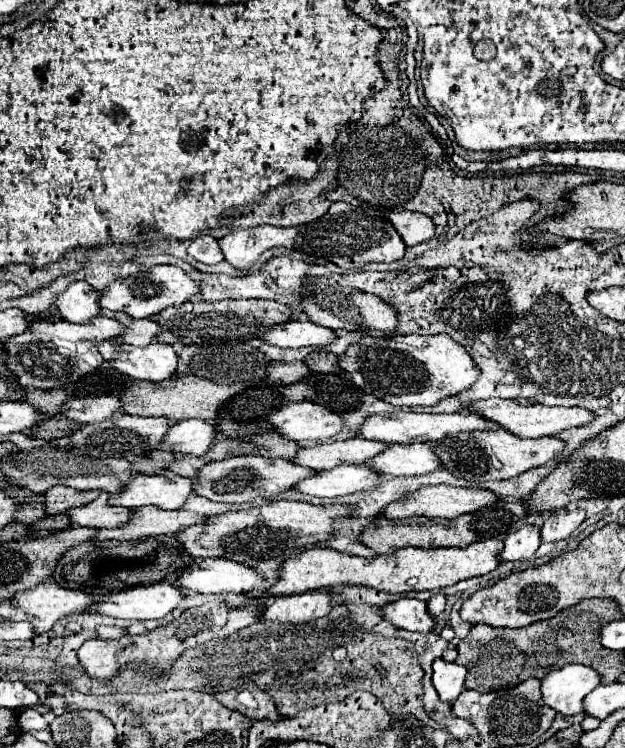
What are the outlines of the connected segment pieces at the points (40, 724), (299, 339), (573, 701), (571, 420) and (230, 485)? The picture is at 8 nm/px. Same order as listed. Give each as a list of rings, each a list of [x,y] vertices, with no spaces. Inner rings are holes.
[[[27,709],[21,717],[19,717],[19,727],[21,731],[31,731],[31,729],[47,729],[47,721],[41,717],[41,713],[37,713],[35,709]]]
[[[287,321],[269,329],[261,339],[275,347],[323,347],[335,339],[331,329],[311,325],[311,321]]]
[[[565,665],[549,671],[541,679],[541,695],[545,705],[561,715],[583,717],[583,699],[599,685],[597,671],[585,665]]]
[[[485,399],[475,401],[467,407],[469,413],[477,413],[489,421],[495,421],[495,425],[503,427],[505,431],[517,435],[517,437],[545,437],[559,433],[569,427],[587,425],[593,421],[593,413],[581,407],[547,407],[541,403],[531,403],[529,399]]]
[[[241,455],[241,457],[229,457],[223,461],[213,461],[197,471],[197,479],[193,479],[193,493],[207,497],[211,501],[225,501],[225,503],[247,503],[253,501],[253,497],[273,497],[281,491],[291,489],[297,481],[303,481],[307,477],[315,475],[315,471],[293,465],[287,459],[267,459],[259,455]]]

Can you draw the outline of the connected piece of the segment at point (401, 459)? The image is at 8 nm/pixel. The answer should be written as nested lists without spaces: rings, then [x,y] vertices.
[[[417,443],[417,445],[389,445],[389,449],[381,451],[377,457],[365,461],[369,469],[377,469],[381,475],[425,475],[435,471],[441,463],[439,457],[433,453],[431,443]]]

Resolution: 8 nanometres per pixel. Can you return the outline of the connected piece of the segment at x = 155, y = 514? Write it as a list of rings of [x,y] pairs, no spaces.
[[[145,507],[145,509],[133,509],[133,517],[129,517],[127,525],[115,527],[115,529],[99,529],[93,539],[105,541],[105,539],[143,539],[143,537],[157,537],[157,535],[173,535],[179,529],[185,529],[195,523],[203,523],[205,517],[189,511],[163,511],[157,507]]]

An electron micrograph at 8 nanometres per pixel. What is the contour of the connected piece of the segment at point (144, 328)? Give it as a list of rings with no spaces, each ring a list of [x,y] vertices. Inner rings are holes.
[[[115,313],[115,319],[121,321],[121,325],[125,325],[125,333],[121,333],[119,339],[135,347],[145,347],[153,343],[153,337],[161,331],[161,327],[151,319],[133,319],[125,313]]]

